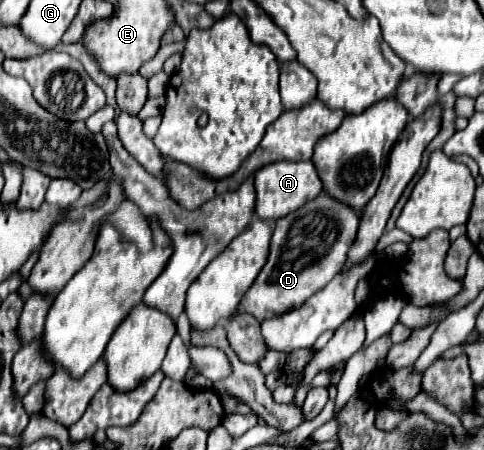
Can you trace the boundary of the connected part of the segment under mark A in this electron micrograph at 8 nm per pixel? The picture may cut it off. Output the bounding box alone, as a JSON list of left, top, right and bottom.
[255,161,323,219]

